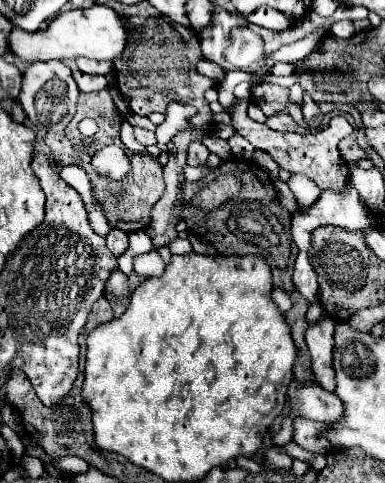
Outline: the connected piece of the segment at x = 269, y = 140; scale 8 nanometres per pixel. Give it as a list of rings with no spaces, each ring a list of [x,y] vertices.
[[[237,99],[237,109],[231,113],[233,119],[233,127],[237,129],[237,133],[241,133],[253,147],[267,151],[285,171],[293,171],[293,173],[303,173],[307,177],[311,177],[311,181],[315,181],[315,185],[321,190],[333,189],[334,191],[343,191],[346,188],[350,178],[350,170],[347,169],[347,163],[341,159],[337,143],[345,137],[353,133],[353,127],[345,121],[345,117],[337,115],[331,119],[331,125],[327,129],[321,129],[317,133],[281,133],[281,131],[273,131],[267,125],[255,123],[253,119],[249,119],[247,109],[248,100]]]

